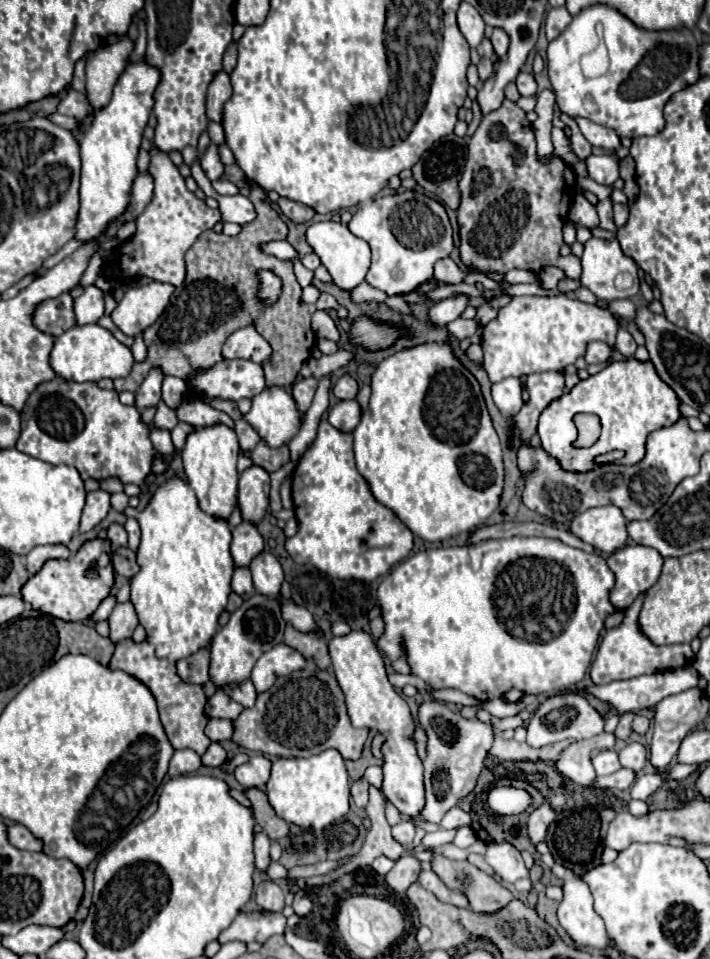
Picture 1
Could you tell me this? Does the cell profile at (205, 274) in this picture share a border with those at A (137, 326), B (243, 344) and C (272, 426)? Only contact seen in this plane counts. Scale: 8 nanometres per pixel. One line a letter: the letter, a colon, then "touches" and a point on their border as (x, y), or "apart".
A: touches (161, 313)
B: touches (257, 332)
C: touches (278, 386)

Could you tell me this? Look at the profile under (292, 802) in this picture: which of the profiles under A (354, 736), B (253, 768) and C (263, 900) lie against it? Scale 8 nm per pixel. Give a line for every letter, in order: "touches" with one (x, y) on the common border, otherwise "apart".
A: touches (311, 755)
B: touches (270, 773)
C: apart

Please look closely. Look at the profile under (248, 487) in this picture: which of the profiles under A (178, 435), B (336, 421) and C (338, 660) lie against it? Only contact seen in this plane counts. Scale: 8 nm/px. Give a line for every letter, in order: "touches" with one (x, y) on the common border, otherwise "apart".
A: apart
B: apart
C: apart

